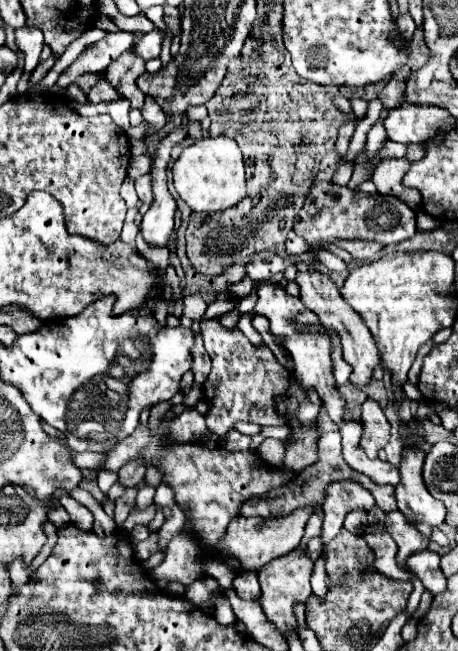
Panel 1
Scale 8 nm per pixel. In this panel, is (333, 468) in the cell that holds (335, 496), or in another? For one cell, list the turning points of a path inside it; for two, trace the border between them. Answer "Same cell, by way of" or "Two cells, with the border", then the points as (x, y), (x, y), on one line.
Two cells, with the border (322, 504), (325, 498), (325, 487), (329, 483), (352, 480), (352, 482), (361, 484), (375, 496), (374, 499), (377, 506)

